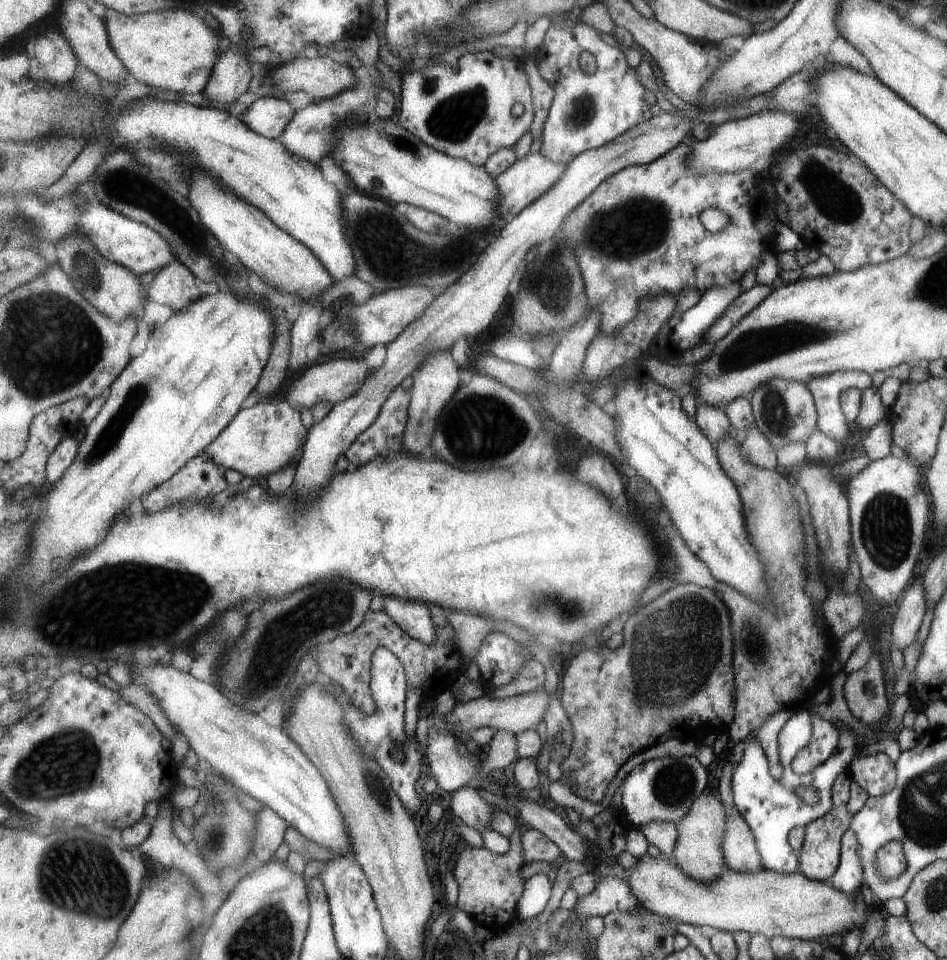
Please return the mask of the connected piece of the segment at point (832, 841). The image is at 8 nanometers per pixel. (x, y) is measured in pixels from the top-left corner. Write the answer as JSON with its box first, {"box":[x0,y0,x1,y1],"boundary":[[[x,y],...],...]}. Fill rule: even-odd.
{"box":[799,768,852,882],"boundary":[[[847,768],[836,776],[832,784],[832,808],[827,813],[813,819],[804,826],[804,839],[799,849],[799,874],[803,873],[810,879],[829,882],[833,873],[839,868],[840,840],[851,824],[852,814],[847,811],[847,799],[849,796],[849,782],[852,774]]]}

